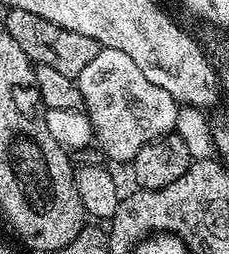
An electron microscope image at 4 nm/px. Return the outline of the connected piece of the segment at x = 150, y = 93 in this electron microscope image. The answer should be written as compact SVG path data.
M102 48L87 66L75 77L81 95L83 111L91 118L96 147L105 155L106 161L132 162L135 154L147 146L147 142L168 136L176 126L179 105L163 86L155 86L131 62L123 50Z

